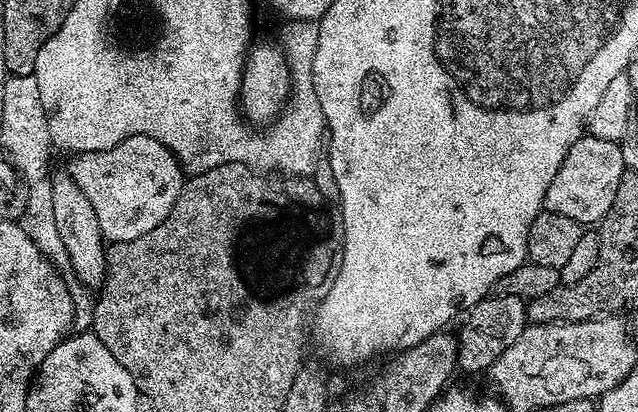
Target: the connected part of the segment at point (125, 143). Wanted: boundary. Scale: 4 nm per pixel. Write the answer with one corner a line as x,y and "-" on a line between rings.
141,134
122,140
114,148
75,155
71,161
67,173
90,196
98,228
109,243
138,240
150,228
158,228
174,208
186,181
180,161
158,140

